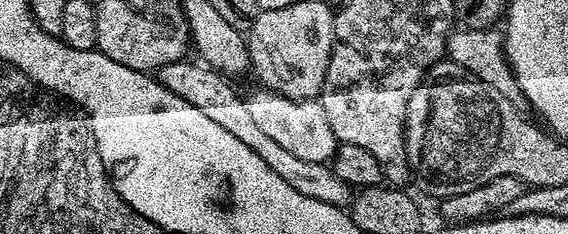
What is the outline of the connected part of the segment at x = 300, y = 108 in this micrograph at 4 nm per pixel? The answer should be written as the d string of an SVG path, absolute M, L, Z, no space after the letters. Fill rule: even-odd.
M258 89L246 96L249 113L255 123L277 145L282 145L293 153L293 157L301 157L301 161L317 161L327 163L335 158L337 140L333 129L329 129L329 120L325 118L325 109L315 99L290 99L278 95L276 91Z

